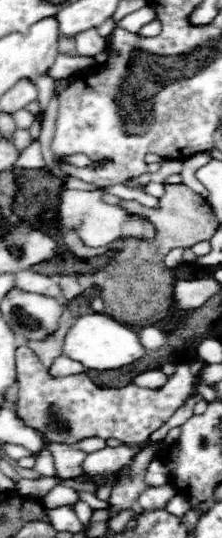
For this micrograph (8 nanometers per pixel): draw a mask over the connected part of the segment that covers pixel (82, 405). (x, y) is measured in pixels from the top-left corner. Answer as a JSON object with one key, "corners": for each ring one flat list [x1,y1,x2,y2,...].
{"corners":[[26,345,18,347,18,351,16,351,16,367,18,367,18,409,16,409,16,415,20,419,24,419,30,427,38,429,46,437,46,443,58,441,58,443,72,445,84,437,104,437,104,439,118,439,130,447,142,445,148,439,148,435,152,431,156,431,158,427,162,427,172,417,172,413,190,397,192,383,194,383,194,375,190,373,190,367,186,363,180,363,176,373,160,389,142,389,136,385,126,385,122,389,102,389,102,387,96,387,90,381,90,377,84,373,54,379,48,375,44,365,38,361,38,357,32,353,32,349,28,349]]}

